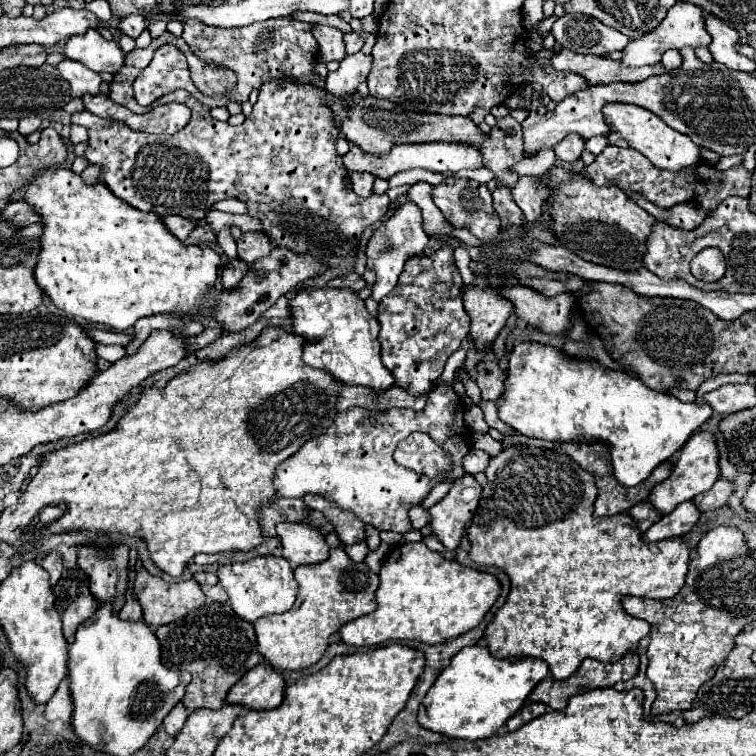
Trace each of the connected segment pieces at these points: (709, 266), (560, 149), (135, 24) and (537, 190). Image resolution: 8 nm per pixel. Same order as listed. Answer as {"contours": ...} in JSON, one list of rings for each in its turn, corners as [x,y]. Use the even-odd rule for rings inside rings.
{"contours":[[[[703,249],[691,261],[691,273],[703,281],[717,281],[725,273],[725,261],[719,249]]],[[[569,135],[557,145],[557,157],[561,161],[577,161],[581,157],[583,149],[585,149],[585,141],[577,135]]],[[[127,15],[119,19],[119,29],[129,37],[137,39],[139,33],[145,29],[145,19],[141,15]]],[[[521,177],[519,185],[511,189],[511,195],[521,207],[529,225],[535,225],[543,219],[543,201],[547,197],[547,189],[539,181],[533,181],[533,177]]]]}

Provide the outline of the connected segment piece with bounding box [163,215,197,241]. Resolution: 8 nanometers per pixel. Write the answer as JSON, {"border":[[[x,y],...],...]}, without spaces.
{"border":[[[169,215],[169,217],[165,217],[163,221],[165,221],[165,225],[171,229],[171,233],[173,233],[177,239],[181,239],[181,241],[185,241],[185,239],[189,237],[189,233],[197,227],[197,221],[189,221],[189,219],[181,217],[181,215]]]}

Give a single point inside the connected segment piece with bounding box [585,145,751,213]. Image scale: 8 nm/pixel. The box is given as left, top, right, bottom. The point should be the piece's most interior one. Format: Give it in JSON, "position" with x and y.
{"position":[626,168]}

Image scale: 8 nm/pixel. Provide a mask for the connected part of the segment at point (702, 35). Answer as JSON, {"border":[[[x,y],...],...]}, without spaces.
{"border":[[[677,1],[667,17],[661,21],[659,27],[655,27],[649,35],[645,37],[639,37],[635,41],[629,41],[629,45],[625,47],[625,53],[621,57],[621,63],[623,65],[629,65],[629,67],[643,67],[643,65],[655,65],[661,61],[661,55],[667,51],[667,49],[681,49],[681,47],[699,47],[699,45],[709,45],[711,43],[711,35],[705,31],[705,19],[707,19],[707,13],[693,5],[693,3],[683,3],[683,1]]]}

